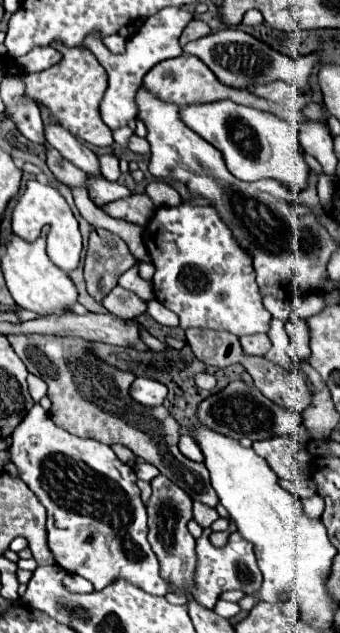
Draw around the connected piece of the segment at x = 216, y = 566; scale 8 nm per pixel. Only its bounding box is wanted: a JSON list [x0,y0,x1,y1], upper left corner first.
[190,519,262,607]

